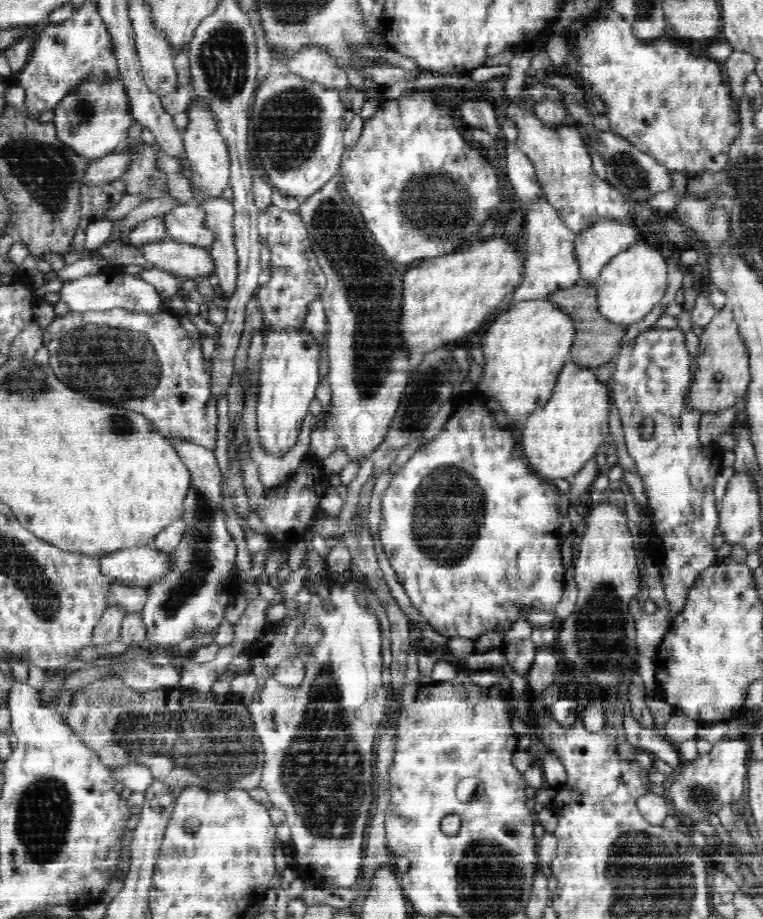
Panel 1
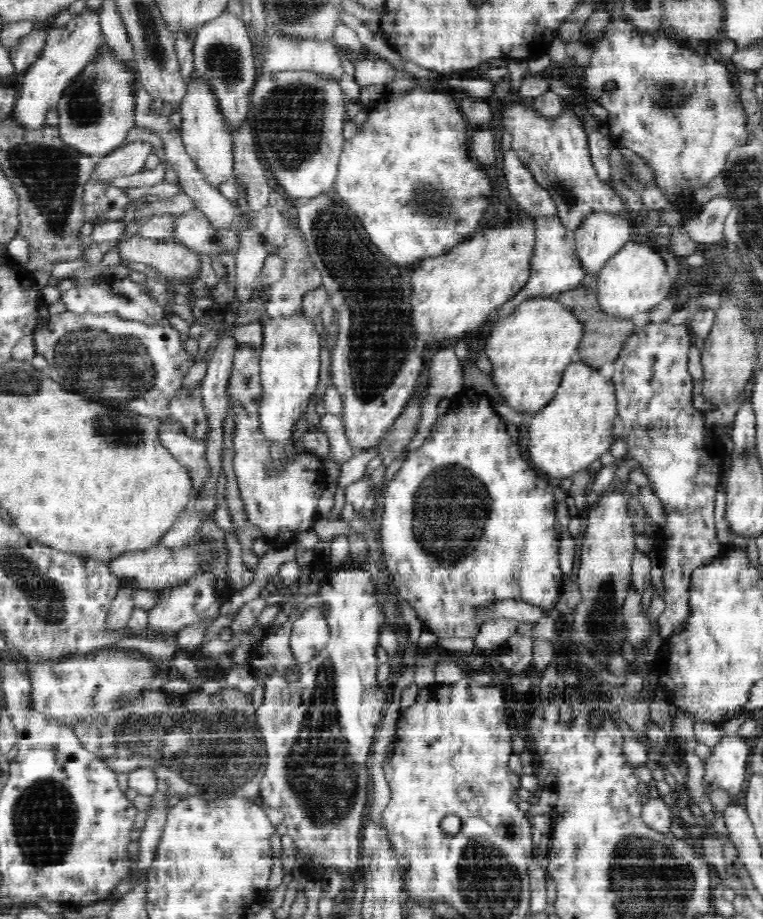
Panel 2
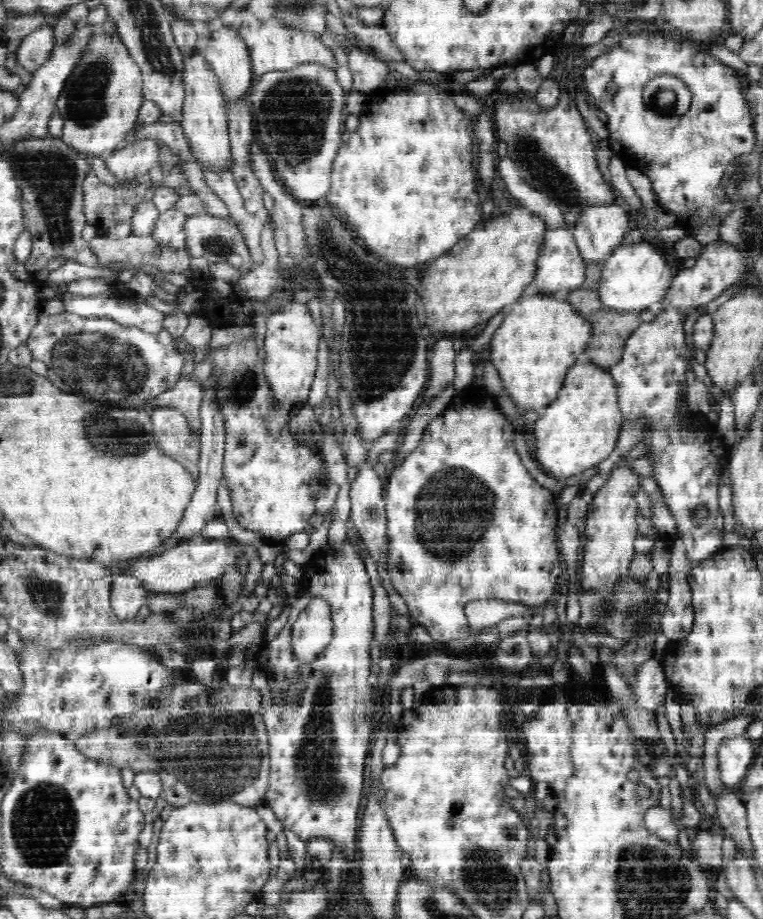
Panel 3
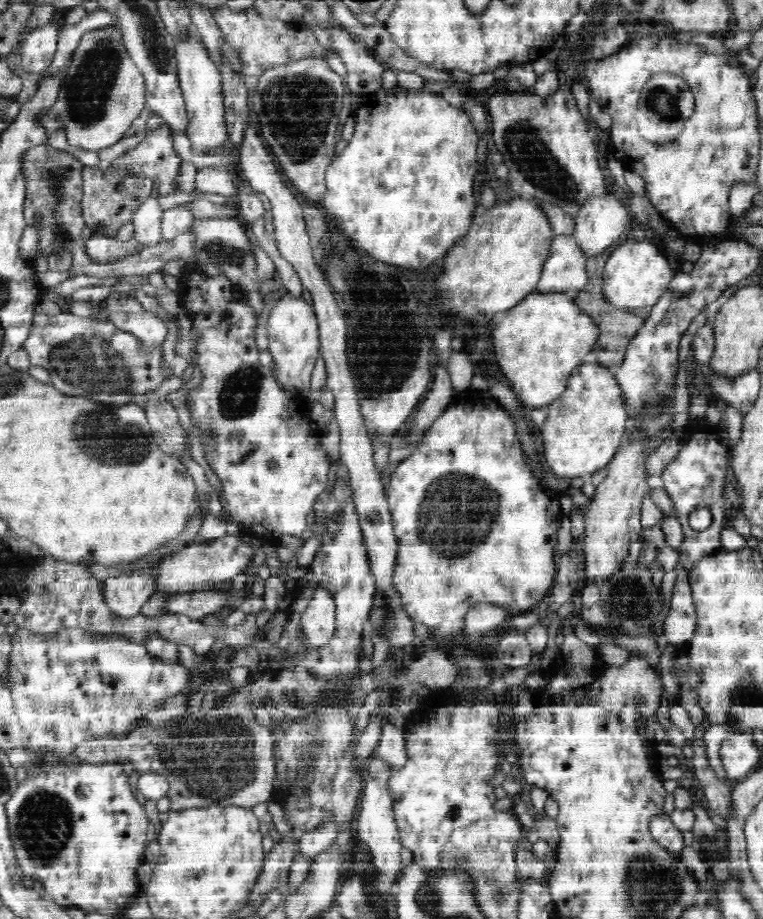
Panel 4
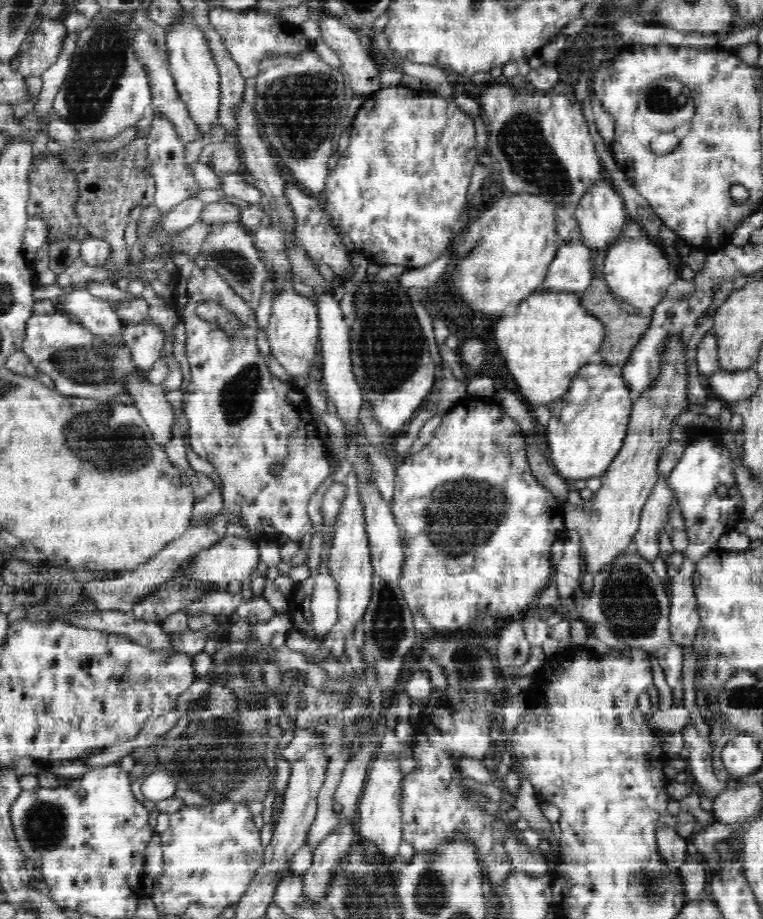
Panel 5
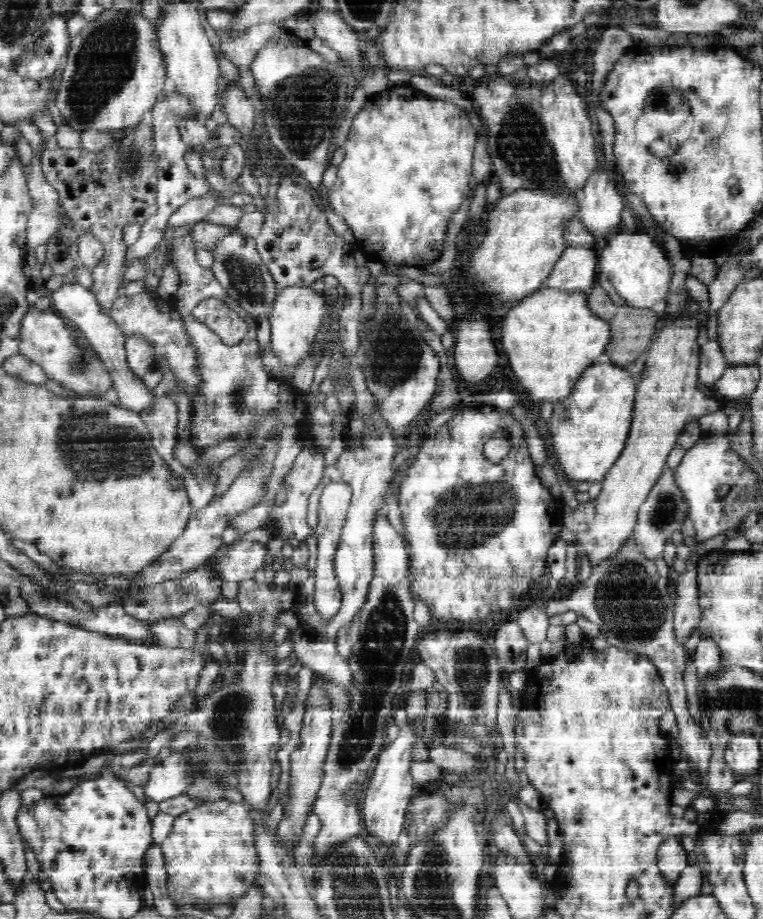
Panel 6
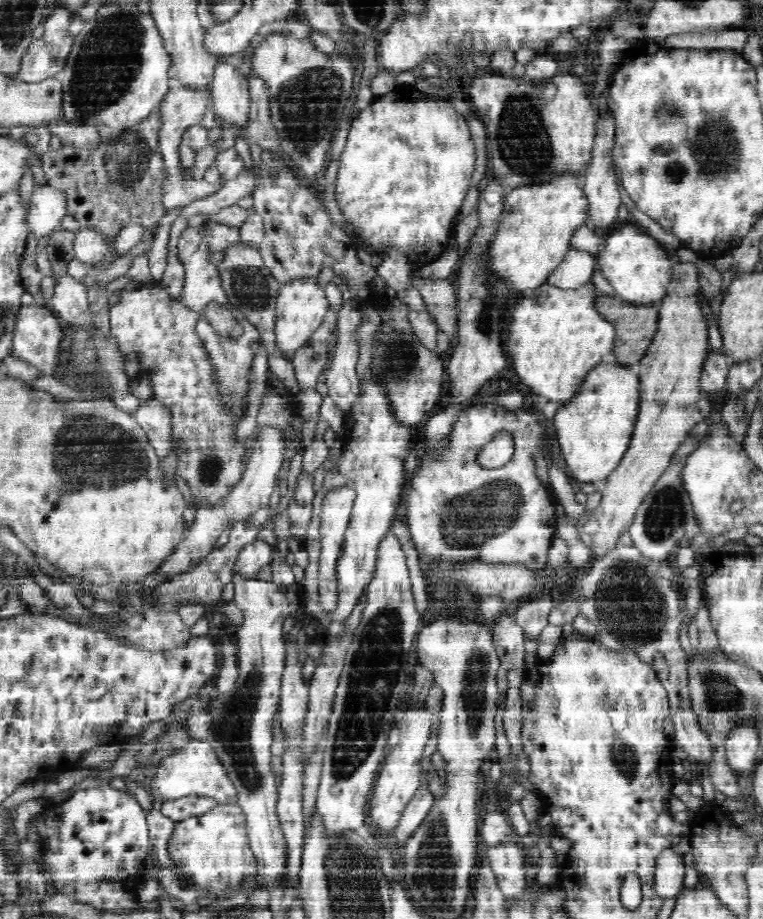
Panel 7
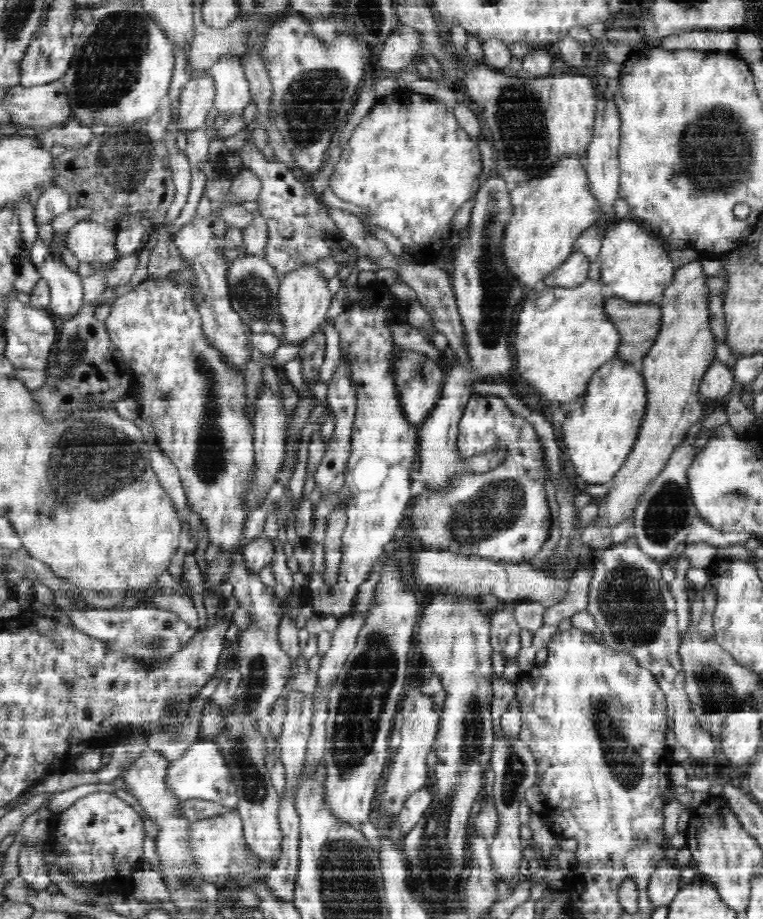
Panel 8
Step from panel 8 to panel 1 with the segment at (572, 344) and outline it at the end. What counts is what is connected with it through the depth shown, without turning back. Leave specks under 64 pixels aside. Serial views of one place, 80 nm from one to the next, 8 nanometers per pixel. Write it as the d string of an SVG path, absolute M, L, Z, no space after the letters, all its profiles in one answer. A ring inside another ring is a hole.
M546 298L522 301L502 312L495 314L496 324L484 332L486 364L480 390L488 397L494 396L513 423L550 400L558 374L570 354L575 328L569 316Z

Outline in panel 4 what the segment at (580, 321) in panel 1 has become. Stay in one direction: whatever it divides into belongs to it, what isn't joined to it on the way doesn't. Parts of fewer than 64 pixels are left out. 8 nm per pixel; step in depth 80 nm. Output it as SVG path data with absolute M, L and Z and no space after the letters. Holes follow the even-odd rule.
M602 252L594 256L594 258L587 258L586 270L589 282L574 298L574 303L598 325L598 340L594 348L592 348L592 352L596 356L596 362L613 369L622 364L630 340L636 336L636 332L642 328L645 320L634 313L630 313L630 310L621 309L615 307L612 303L608 304L606 302L606 298L603 296L603 272L607 260L608 256L602 256Z

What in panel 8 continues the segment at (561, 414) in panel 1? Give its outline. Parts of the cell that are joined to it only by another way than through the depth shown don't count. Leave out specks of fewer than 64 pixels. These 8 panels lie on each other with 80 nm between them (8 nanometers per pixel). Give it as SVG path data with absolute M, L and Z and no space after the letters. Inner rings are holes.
M614 359L592 374L583 407L564 416L564 446L578 476L588 484L608 484L630 456L646 414L646 387L639 365Z

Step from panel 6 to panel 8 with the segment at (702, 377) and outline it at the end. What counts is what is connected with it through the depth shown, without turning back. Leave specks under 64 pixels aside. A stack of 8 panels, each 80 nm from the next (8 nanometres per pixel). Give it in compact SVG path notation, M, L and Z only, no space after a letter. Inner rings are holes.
M714 358L710 362L700 385L700 398L725 398L729 397L730 392L734 390L736 383L734 383L734 375L732 369Z

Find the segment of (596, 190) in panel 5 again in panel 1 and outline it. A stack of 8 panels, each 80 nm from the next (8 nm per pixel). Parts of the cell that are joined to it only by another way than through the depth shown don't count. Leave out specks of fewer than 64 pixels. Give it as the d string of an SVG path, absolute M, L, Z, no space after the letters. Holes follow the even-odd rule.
M606 220L606 224L601 221L576 234L575 253L581 279L595 284L608 261L634 245L636 240L638 230L632 224L610 224L610 220Z

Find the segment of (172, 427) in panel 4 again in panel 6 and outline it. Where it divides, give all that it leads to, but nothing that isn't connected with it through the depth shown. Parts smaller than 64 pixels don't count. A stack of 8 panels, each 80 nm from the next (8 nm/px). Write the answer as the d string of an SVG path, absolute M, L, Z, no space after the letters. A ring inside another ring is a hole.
M79 283L67 284L58 288L50 297L51 309L66 318L70 318L78 330L86 336L94 352L100 356L102 364L105 365L106 372L113 380L112 392L113 401L121 405L122 408L133 409L134 412L149 411L153 405L153 392L137 377L128 366L125 351L125 338L123 332L113 321L113 317L103 312L96 302L94 294L84 288Z

